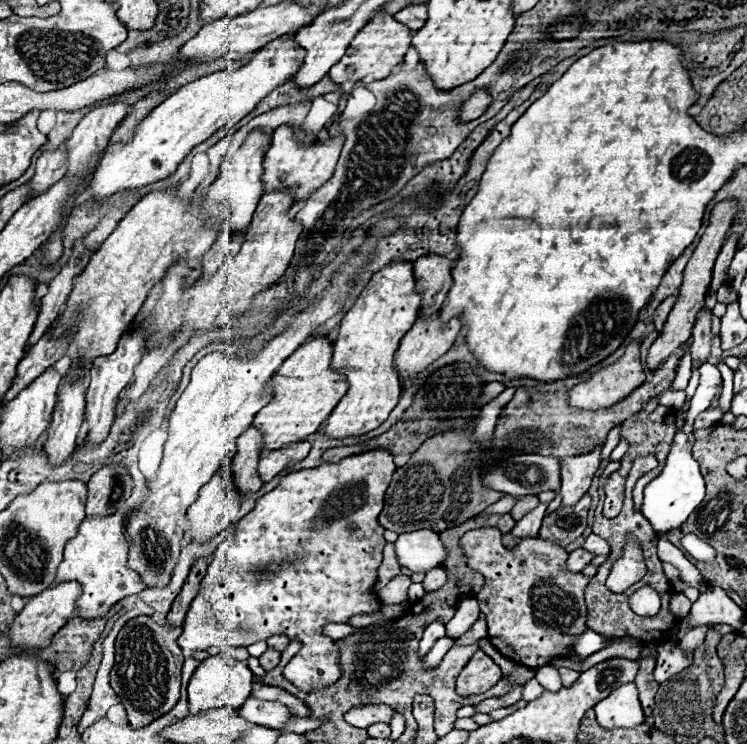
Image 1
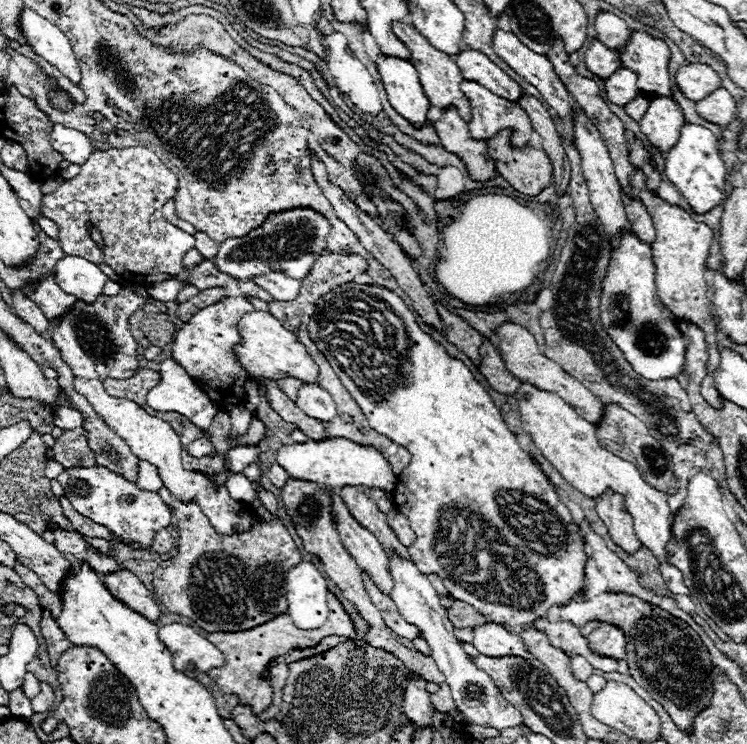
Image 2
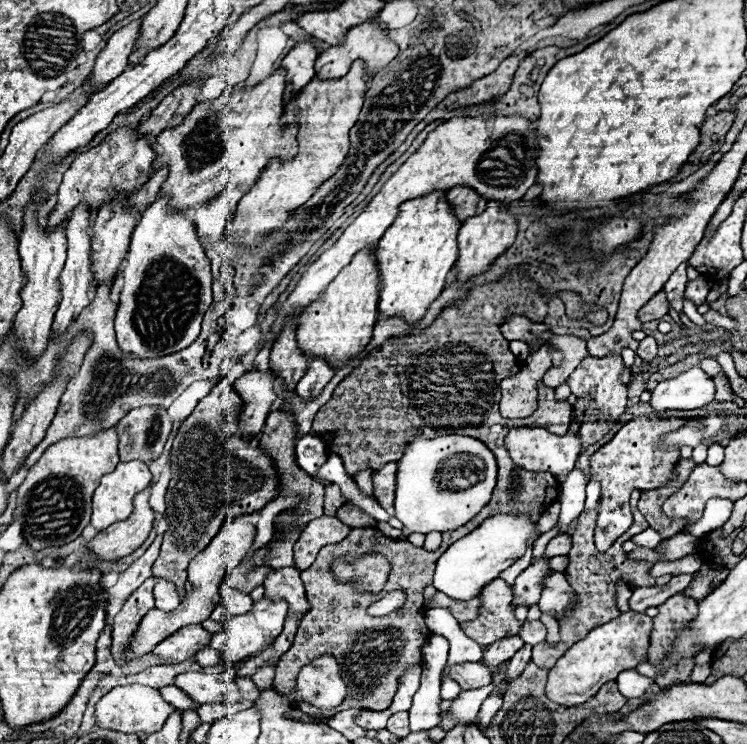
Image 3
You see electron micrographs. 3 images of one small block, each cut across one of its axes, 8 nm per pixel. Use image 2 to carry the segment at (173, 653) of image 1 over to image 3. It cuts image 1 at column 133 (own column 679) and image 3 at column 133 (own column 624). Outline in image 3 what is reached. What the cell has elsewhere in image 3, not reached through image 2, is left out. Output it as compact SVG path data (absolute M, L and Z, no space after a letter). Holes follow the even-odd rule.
M148 578L124 604L124 608L114 618L114 632L112 632L112 654L114 660L126 662L126 652L130 648L130 640L142 622L142 616L155 607L152 588L156 578Z

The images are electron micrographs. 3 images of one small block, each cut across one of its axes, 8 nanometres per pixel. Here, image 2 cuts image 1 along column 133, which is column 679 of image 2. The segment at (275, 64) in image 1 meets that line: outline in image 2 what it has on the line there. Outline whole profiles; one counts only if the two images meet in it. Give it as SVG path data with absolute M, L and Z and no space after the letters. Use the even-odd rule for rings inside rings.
M684 124L678 142L670 152L664 154L664 166L666 166L664 172L668 180L680 190L680 194L686 198L686 202L696 214L710 212L726 198L724 184L728 170L720 158L720 152L716 150L716 142L718 142L716 136L708 128L698 124Z

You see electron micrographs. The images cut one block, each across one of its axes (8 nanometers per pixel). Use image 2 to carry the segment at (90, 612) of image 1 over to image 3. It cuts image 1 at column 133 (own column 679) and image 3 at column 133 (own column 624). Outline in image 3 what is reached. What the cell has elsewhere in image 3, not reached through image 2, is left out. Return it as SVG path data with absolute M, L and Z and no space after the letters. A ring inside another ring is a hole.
M140 460L120 462L114 472L102 476L92 496L92 526L100 532L118 520L126 520L134 506L134 496L150 484L148 464Z

